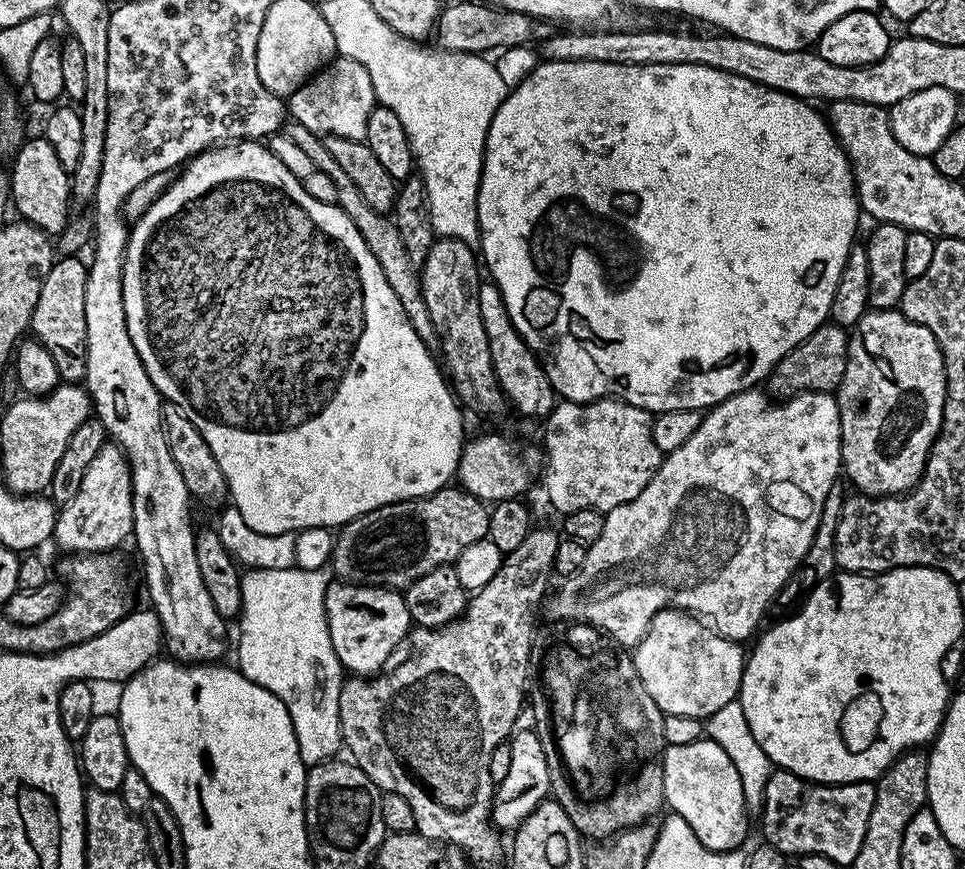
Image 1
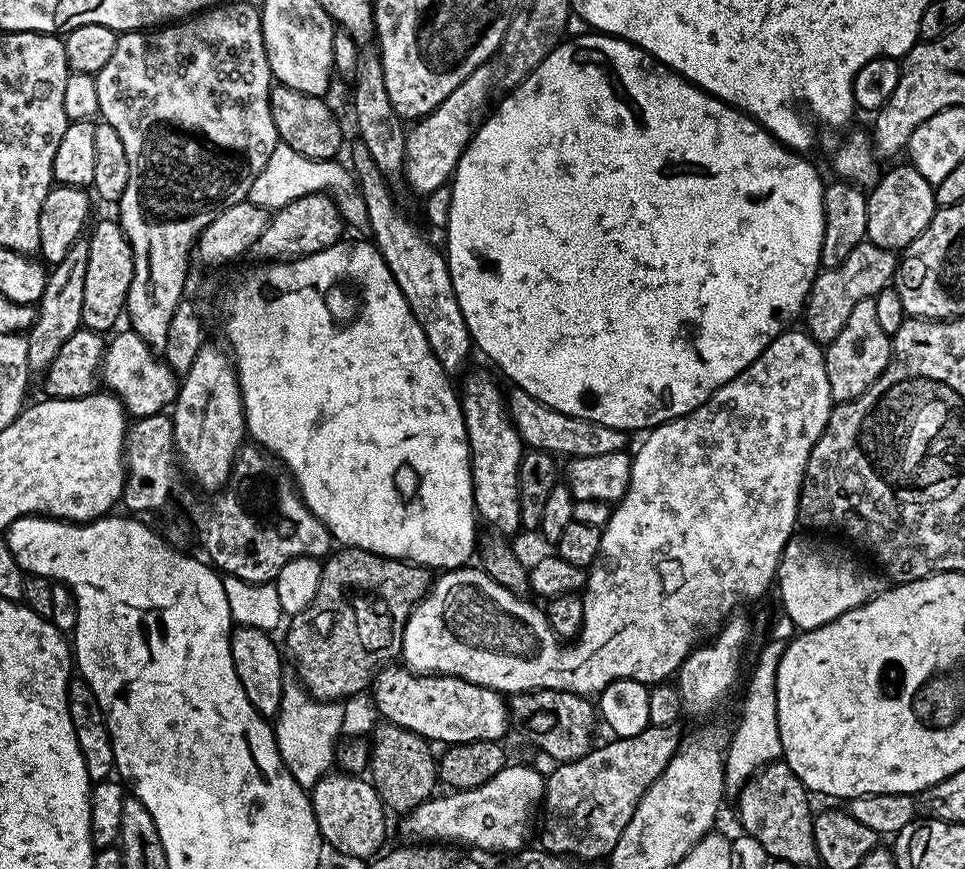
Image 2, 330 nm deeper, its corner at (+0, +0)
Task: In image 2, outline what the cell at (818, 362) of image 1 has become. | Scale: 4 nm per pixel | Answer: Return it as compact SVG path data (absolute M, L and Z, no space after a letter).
M865 242L850 250L846 262L817 272L802 313L803 327L808 335L821 346L827 346L834 338L838 338L854 306L858 306L858 302L863 300L873 299L881 290L889 287L893 283L897 267L898 256L893 249Z

